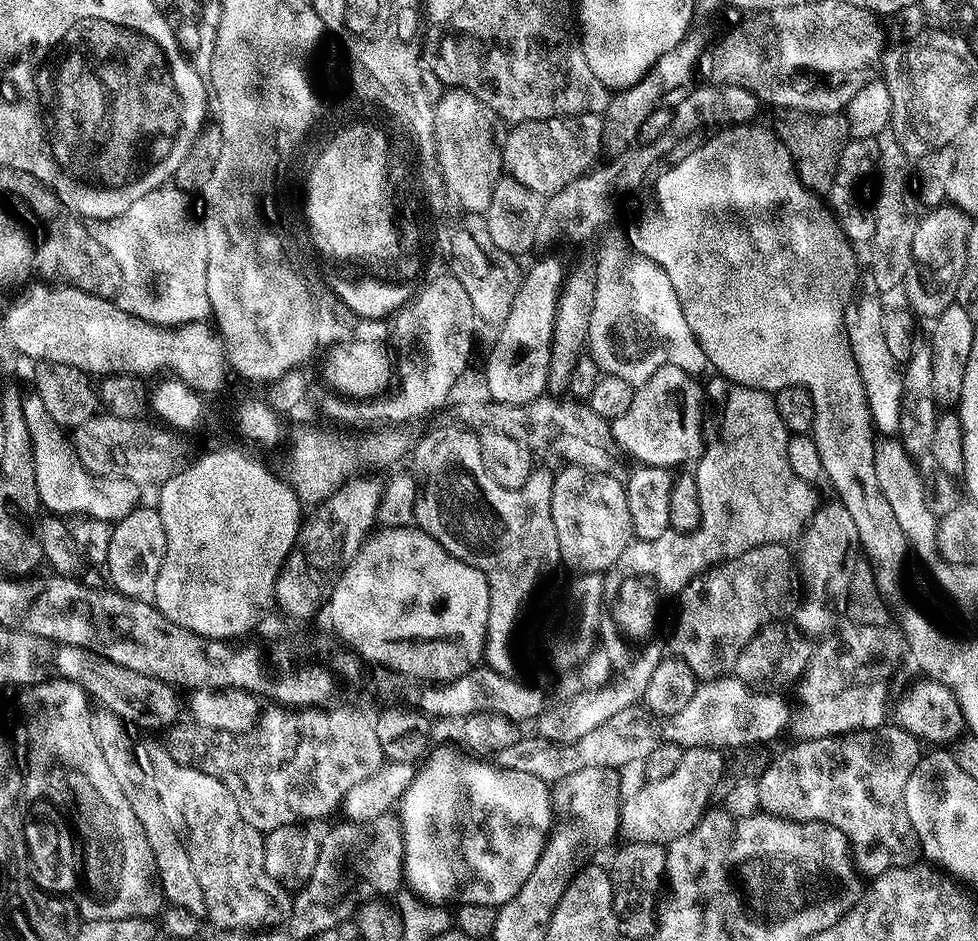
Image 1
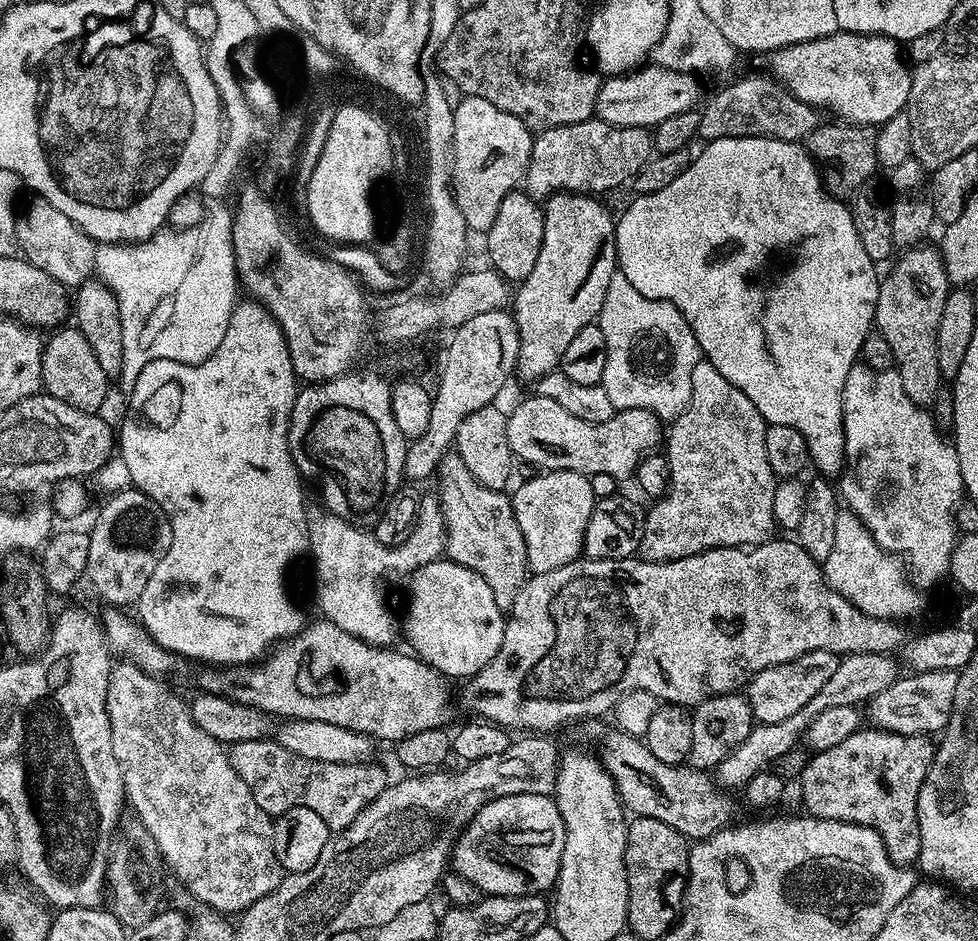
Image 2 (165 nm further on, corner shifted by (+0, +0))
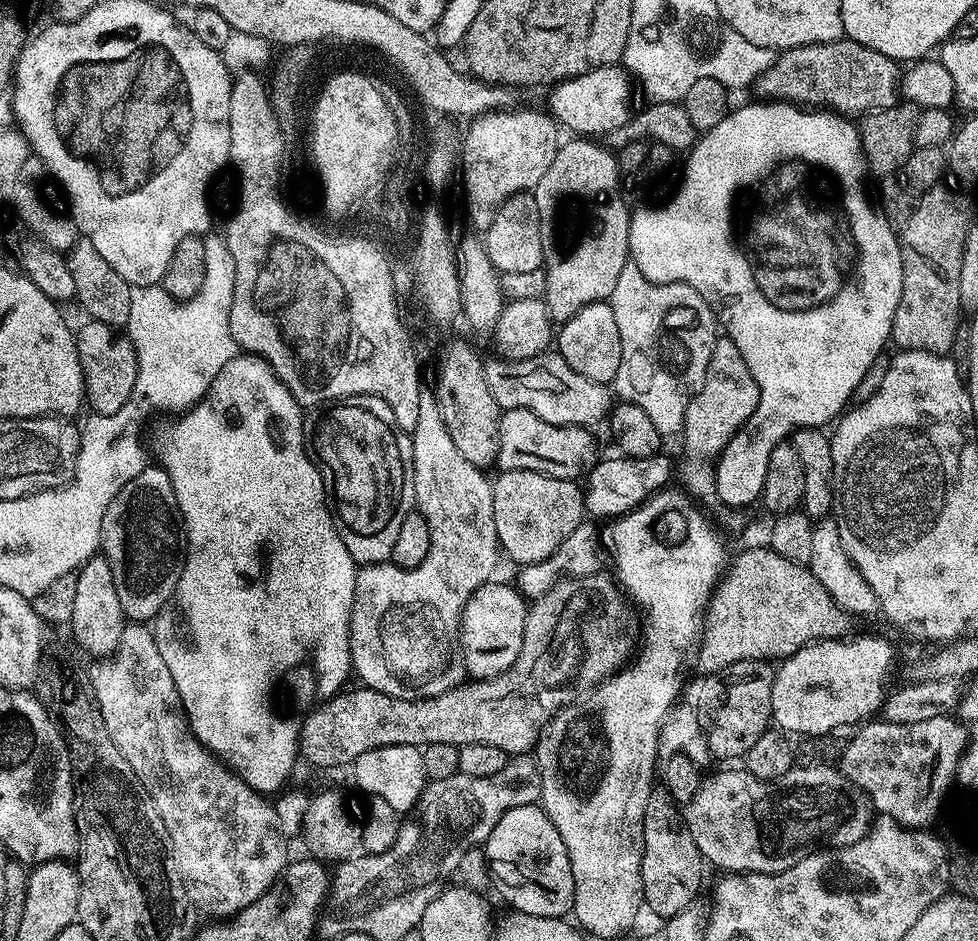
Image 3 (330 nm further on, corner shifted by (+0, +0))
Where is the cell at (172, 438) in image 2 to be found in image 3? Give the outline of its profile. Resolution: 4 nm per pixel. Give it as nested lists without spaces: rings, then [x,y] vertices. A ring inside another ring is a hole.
[[[238,354],[230,362],[226,362],[222,366],[220,373],[212,383],[212,389],[204,395],[191,408],[181,411],[180,416],[173,424],[168,424],[156,436],[156,460],[155,463],[163,468],[166,475],[170,478],[172,489],[174,490],[174,498],[180,507],[180,519],[184,535],[186,537],[186,551],[184,554],[184,565],[180,571],[180,577],[176,583],[174,594],[164,604],[164,611],[159,612],[155,618],[150,621],[152,629],[152,637],[154,642],[158,642],[158,654],[162,654],[162,662],[166,662],[166,666],[170,669],[170,678],[174,678],[174,686],[178,686],[178,694],[184,702],[184,710],[189,718],[189,723],[194,725],[196,734],[205,744],[212,750],[223,757],[229,758],[233,756],[236,759],[234,763],[235,769],[242,773],[243,778],[256,792],[261,794],[276,794],[285,787],[284,782],[288,775],[292,772],[292,767],[298,761],[298,743],[301,725],[301,717],[312,711],[317,702],[323,702],[335,696],[337,692],[345,687],[344,684],[348,680],[348,672],[353,671],[352,666],[352,651],[350,650],[350,638],[348,637],[348,622],[349,614],[352,612],[352,599],[354,598],[354,582],[356,581],[356,569],[358,567],[355,560],[353,560],[350,550],[342,542],[342,538],[336,533],[336,527],[332,524],[332,512],[328,509],[328,501],[324,495],[324,486],[320,483],[320,472],[317,470],[315,464],[312,462],[312,457],[308,455],[308,449],[304,442],[304,418],[305,413],[302,411],[302,406],[292,398],[290,390],[283,384],[282,381],[274,374],[274,370],[267,364],[262,362],[260,357],[255,354]]]

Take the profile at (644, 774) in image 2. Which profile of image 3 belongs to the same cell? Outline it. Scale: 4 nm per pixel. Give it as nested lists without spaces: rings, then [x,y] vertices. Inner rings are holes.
[[[814,765],[810,769],[793,766],[779,782],[760,781],[747,770],[728,766],[725,772],[705,775],[697,793],[683,805],[684,823],[694,846],[709,865],[729,872],[781,872],[790,870],[820,846],[853,844],[872,826],[874,809],[868,796],[844,777],[839,767]]]

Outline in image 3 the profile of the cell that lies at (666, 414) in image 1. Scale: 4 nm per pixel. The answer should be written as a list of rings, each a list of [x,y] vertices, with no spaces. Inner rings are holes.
[[[525,408],[507,409],[500,417],[500,449],[496,455],[499,467],[507,470],[530,470],[531,472],[541,472],[554,478],[563,480],[579,481],[587,474],[598,461],[596,454],[596,440],[591,436],[588,428],[579,428],[577,424],[551,424],[538,414],[534,414]]]

